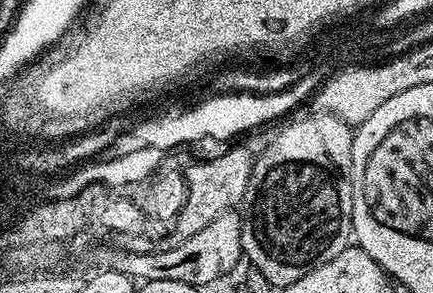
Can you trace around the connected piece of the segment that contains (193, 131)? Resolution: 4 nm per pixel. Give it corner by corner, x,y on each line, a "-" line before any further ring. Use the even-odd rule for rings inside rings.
310,73
307,75
306,78
301,79
298,83
296,83
294,86
291,86
291,88
287,90
283,90
281,93
273,93
273,94
256,94
256,93
219,93
217,96
210,96
207,97
206,100
208,102
207,106
202,106
201,109
194,111
191,114
185,114
185,117
175,118
173,122
167,122
167,121
161,121
161,122
152,122
149,125
141,125
139,127
129,127
129,130
127,132
124,132
116,137
115,141
112,145
113,153
117,156
124,155
124,154
130,154
130,152
134,152
136,149
140,148
156,148
160,149
163,152
169,152
170,149
173,148
173,146
182,146
185,144
185,142
198,142
201,140
201,138
234,138
237,136
237,134
242,134
245,132
245,130
250,130
253,128
253,126
262,126
265,124
265,122
270,122
273,120
273,118
278,118
281,116
281,114
286,114
289,112
290,109
293,108
294,105
297,104
297,102
302,102
311,97
312,91
319,85
320,78
317,73

